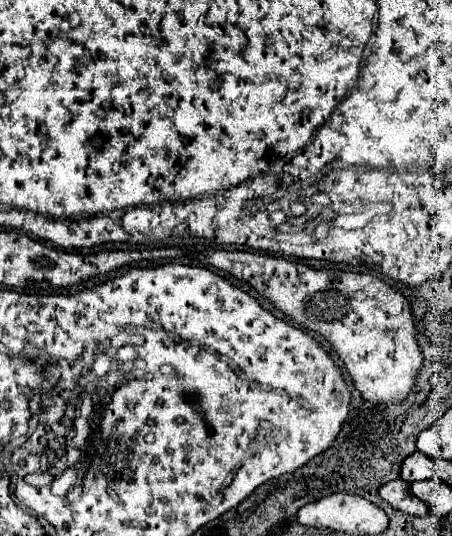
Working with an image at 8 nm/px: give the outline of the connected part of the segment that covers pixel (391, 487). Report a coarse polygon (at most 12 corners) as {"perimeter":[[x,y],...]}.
{"perimeter":[[402,478],[384,484],[382,496],[392,508],[424,516],[428,506]]}

